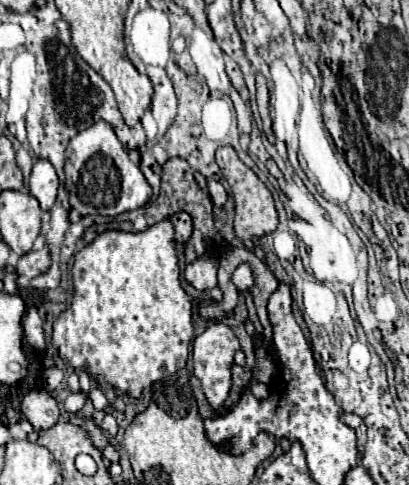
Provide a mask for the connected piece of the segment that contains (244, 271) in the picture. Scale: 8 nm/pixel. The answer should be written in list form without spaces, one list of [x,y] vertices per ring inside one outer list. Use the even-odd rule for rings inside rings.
[[[240,264],[234,274],[232,274],[232,282],[236,284],[238,290],[248,290],[254,285],[254,276],[252,276],[252,268],[248,264]]]

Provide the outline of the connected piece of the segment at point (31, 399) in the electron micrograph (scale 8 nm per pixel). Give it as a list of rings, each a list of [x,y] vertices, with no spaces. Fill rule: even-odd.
[[[34,390],[26,394],[22,400],[22,412],[30,420],[30,424],[38,430],[52,428],[60,416],[58,402],[46,390]]]

